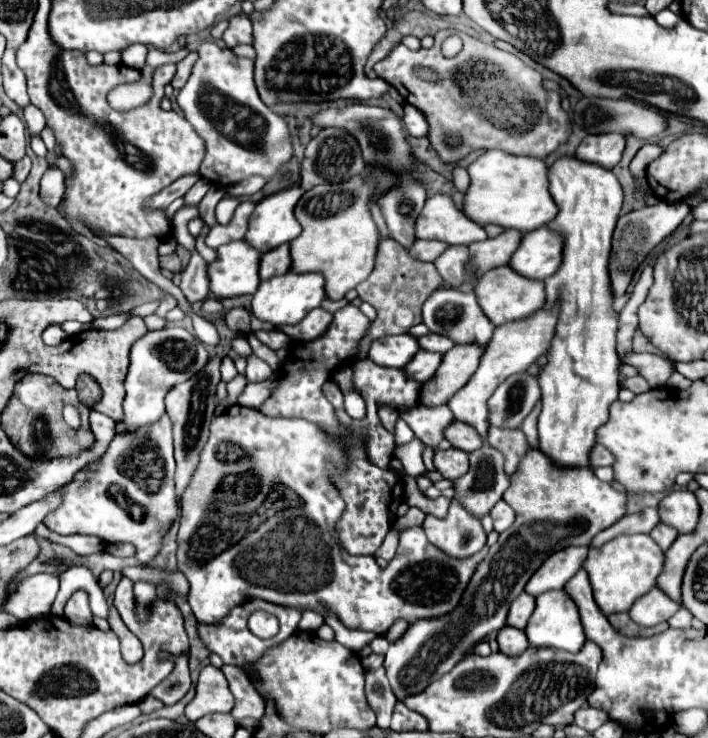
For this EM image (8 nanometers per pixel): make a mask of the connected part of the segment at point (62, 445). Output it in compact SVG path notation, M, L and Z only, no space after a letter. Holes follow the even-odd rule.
M26 375L16 383L16 389L8 401L8 405L2 411L2 429L10 437L10 441L28 457L28 459L56 459L56 457L76 457L88 449L94 447L94 437L88 425L88 413L90 409L82 405L76 397L76 389L64 389L58 381L54 381L48 375ZM70 403L78 409L82 425L72 429L64 417L62 409Z

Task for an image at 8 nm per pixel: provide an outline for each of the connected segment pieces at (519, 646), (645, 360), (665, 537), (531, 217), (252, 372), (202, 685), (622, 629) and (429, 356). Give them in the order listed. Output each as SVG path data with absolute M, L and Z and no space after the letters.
M502 627L498 631L498 645L500 645L500 651L504 655L510 655L510 657L516 657L520 653L524 653L528 649L528 639L524 635L524 631L520 629L512 629L512 627Z
M632 353L632 357L628 357L628 365L640 367L640 375L648 379L650 387L664 387L670 375L676 371L674 361L652 353Z
M658 523L658 525L650 531L650 535L652 535L652 539L662 547L662 551L666 551L666 549L674 543L674 539L678 537L678 531L676 531L674 527L670 527L670 525Z
M484 151L470 167L470 187L464 193L462 213L480 225L500 225L504 229L518 229L522 233L546 225L558 207L548 191L548 165L538 157L512 155L506 151Z
M250 355L244 375L246 375L248 381L264 381L264 379L268 379L272 375L272 369L260 357Z
M206 665L200 671L196 697L186 707L186 717L190 721L198 721L208 713L230 713L232 707L234 707L234 695L228 687L222 669Z
M628 613L608 615L608 621L610 621L610 625L612 625L618 633L622 633L622 635L626 635L626 637L652 637L652 635L658 635L658 633L662 633L662 631L668 629L668 623L660 623L660 625L656 625L656 627L638 627L638 625L634 625L634 621L628 617Z
M418 351L416 357L412 357L412 361L402 369L410 379L418 381L418 383L424 383L428 381L434 371L438 369L442 361L442 355L440 353L428 353L428 351Z

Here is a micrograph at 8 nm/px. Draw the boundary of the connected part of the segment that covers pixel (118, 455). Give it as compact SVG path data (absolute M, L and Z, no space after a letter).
M164 415L160 421L156 421L156 425L136 429L136 433L130 435L116 435L104 459L90 465L90 473L78 473L66 487L64 505L48 513L44 525L60 535L96 535L104 543L130 541L138 549L136 559L142 565L148 565L160 553L162 539L178 513L180 507L174 485L172 425L168 415Z

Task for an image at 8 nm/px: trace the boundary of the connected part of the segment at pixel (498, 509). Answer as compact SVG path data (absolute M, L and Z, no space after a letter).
M498 501L496 505L494 505L494 509L490 511L490 515L492 515L492 519L494 519L494 529L498 531L498 533L502 533L502 531L506 531L512 523L514 523L514 509L506 503L506 501Z

